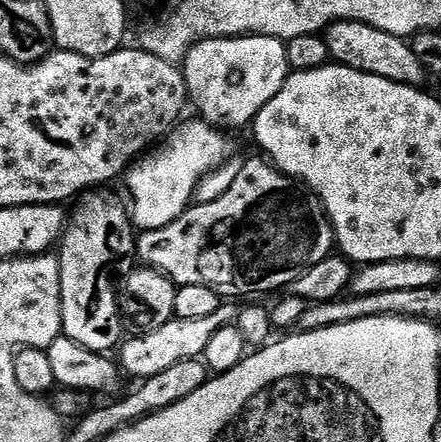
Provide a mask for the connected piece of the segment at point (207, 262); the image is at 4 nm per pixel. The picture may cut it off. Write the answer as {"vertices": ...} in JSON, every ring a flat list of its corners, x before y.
{"vertices":[[265,158,250,159,243,167,240,167,236,181,232,181,232,189,228,189,220,197,216,197,216,201,208,201,207,203,195,202,186,208,186,212,176,221,172,221,168,225,164,225,155,231,143,231,136,239,136,255,142,258,141,262,147,267,154,268,155,271,162,272,167,275,171,281,178,287,184,285,204,285,211,287,217,295,223,297,238,297,234,295,262,295,265,291,278,291,289,288,291,283,296,281,296,277,300,277,304,273,308,273,308,269,312,269,312,265,320,265,320,261,324,261,335,250,334,230,330,224,330,218,326,216,326,210,323,209,321,201,317,195,313,193,305,193,306,195,298,195,299,188,292,185,291,180,283,175,273,163]]}

